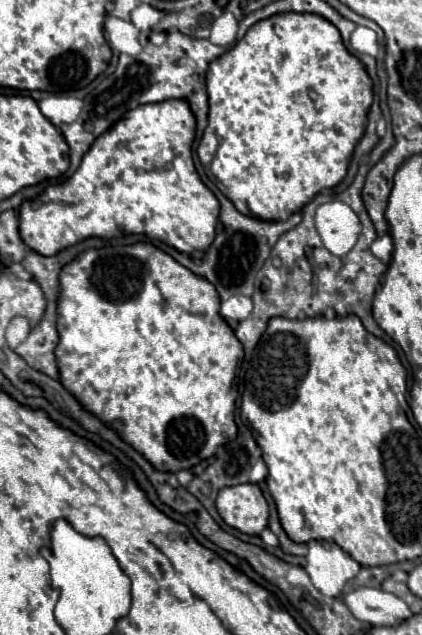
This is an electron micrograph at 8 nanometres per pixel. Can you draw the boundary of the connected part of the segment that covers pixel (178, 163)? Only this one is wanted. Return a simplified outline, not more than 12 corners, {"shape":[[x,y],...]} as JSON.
{"shape":[[184,100],[142,104],[20,204],[42,256],[146,234],[206,250],[220,204]]}

